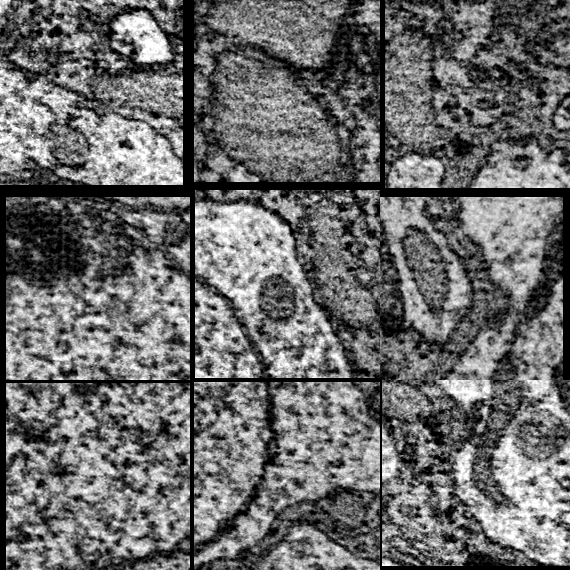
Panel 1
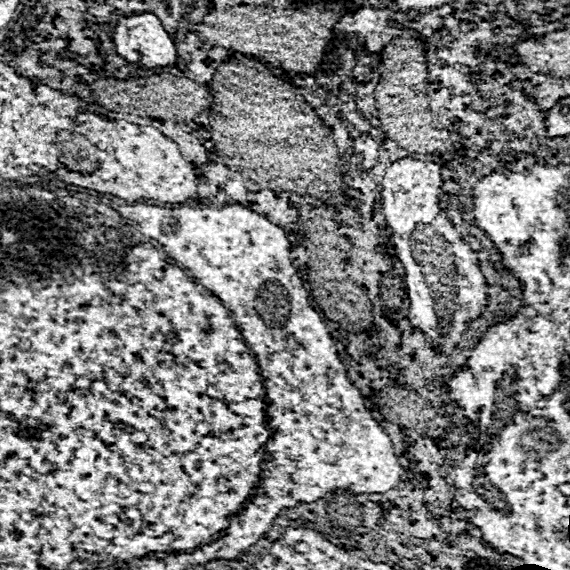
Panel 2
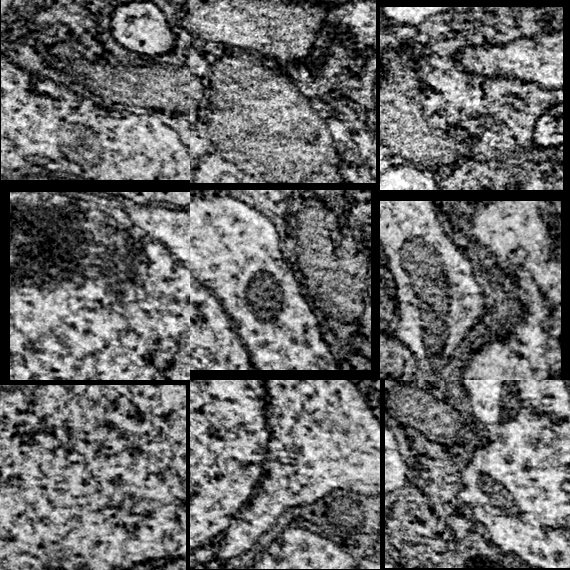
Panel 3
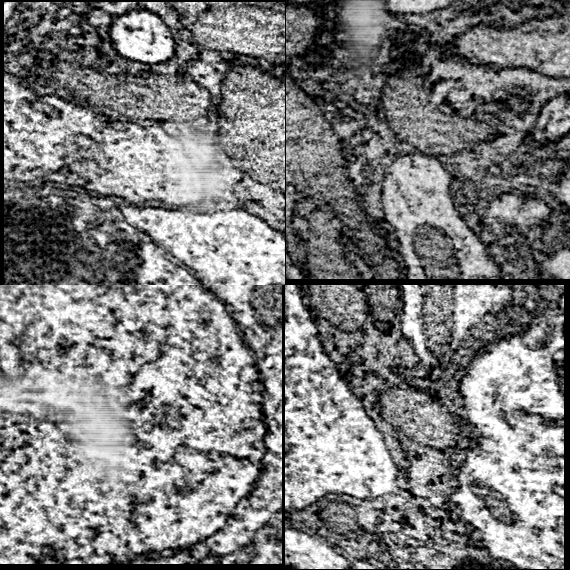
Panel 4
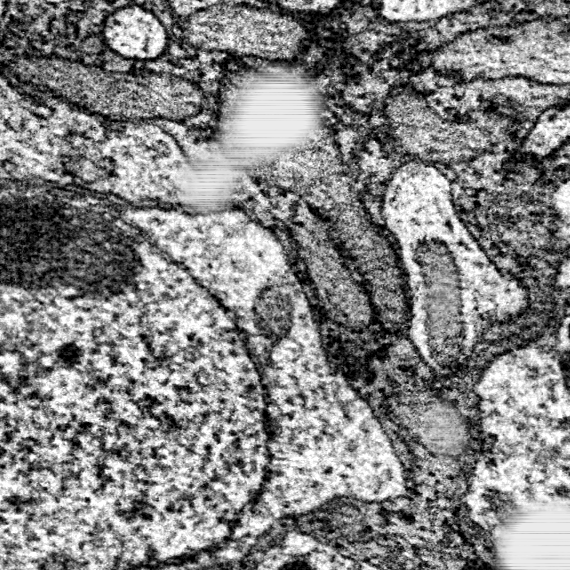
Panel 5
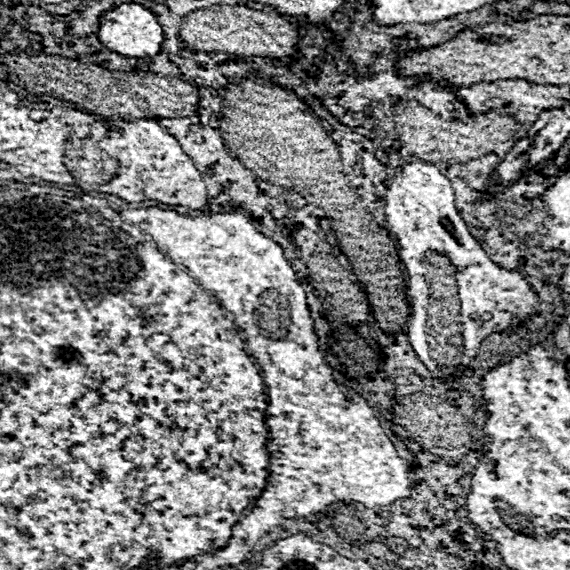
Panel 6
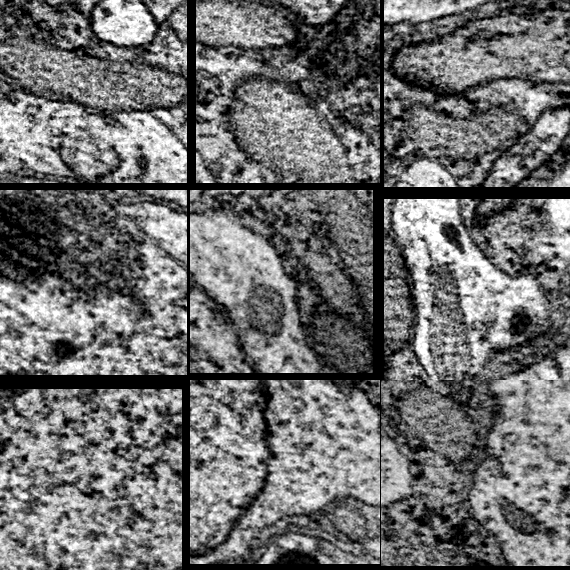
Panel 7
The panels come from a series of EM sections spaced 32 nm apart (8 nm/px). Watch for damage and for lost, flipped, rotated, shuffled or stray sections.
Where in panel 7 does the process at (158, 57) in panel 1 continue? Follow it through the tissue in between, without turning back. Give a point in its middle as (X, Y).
(124, 21)

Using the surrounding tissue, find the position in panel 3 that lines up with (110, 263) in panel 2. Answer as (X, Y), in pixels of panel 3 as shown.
(119, 265)

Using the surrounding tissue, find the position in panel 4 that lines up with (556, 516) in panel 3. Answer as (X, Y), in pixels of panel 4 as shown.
(546, 518)

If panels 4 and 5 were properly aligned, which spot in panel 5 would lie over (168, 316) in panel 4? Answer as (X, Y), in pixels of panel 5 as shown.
(172, 322)

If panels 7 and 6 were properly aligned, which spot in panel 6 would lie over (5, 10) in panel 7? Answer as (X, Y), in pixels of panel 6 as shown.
(9, 18)

